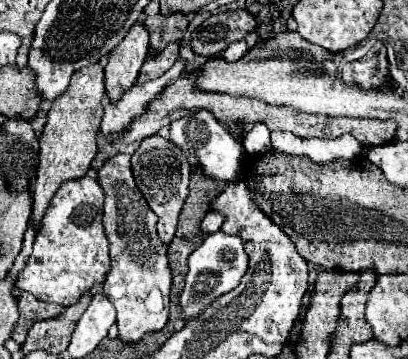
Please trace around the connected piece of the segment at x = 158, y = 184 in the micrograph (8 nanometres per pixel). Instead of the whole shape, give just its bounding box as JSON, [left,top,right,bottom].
[132,134,190,242]

